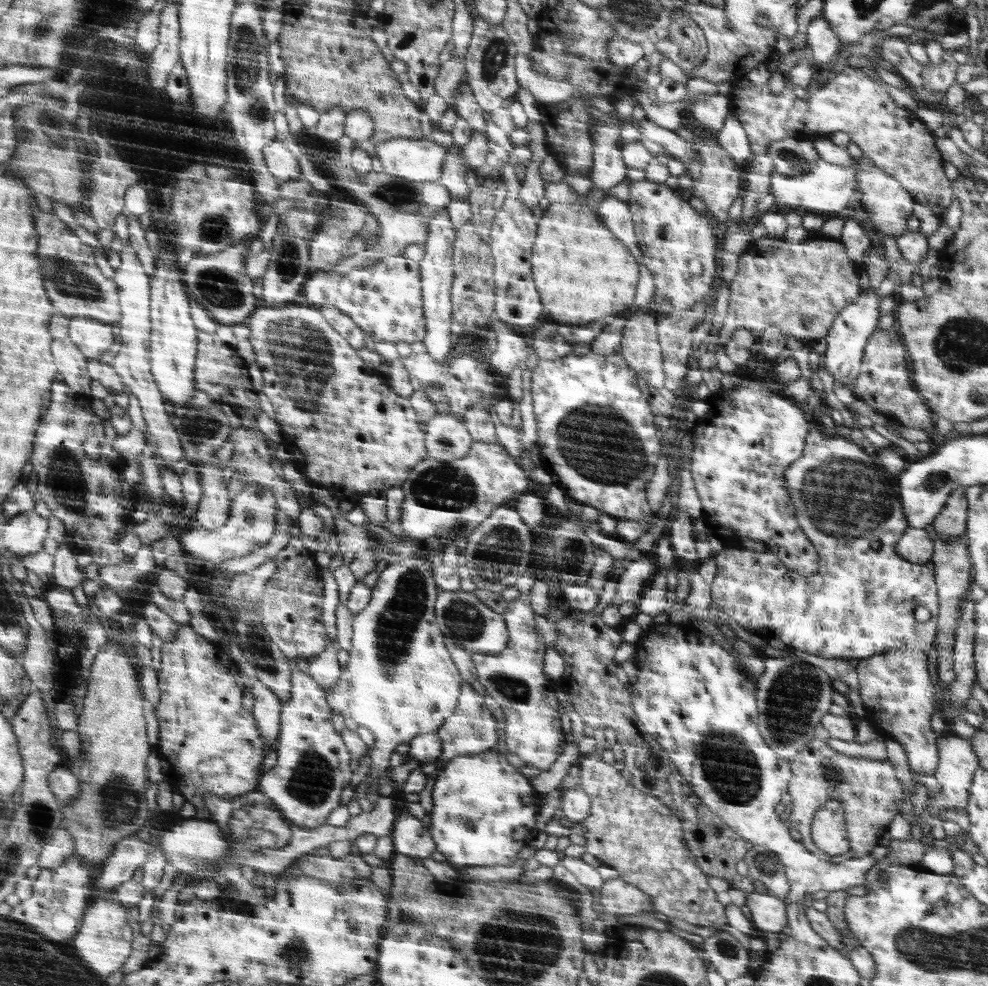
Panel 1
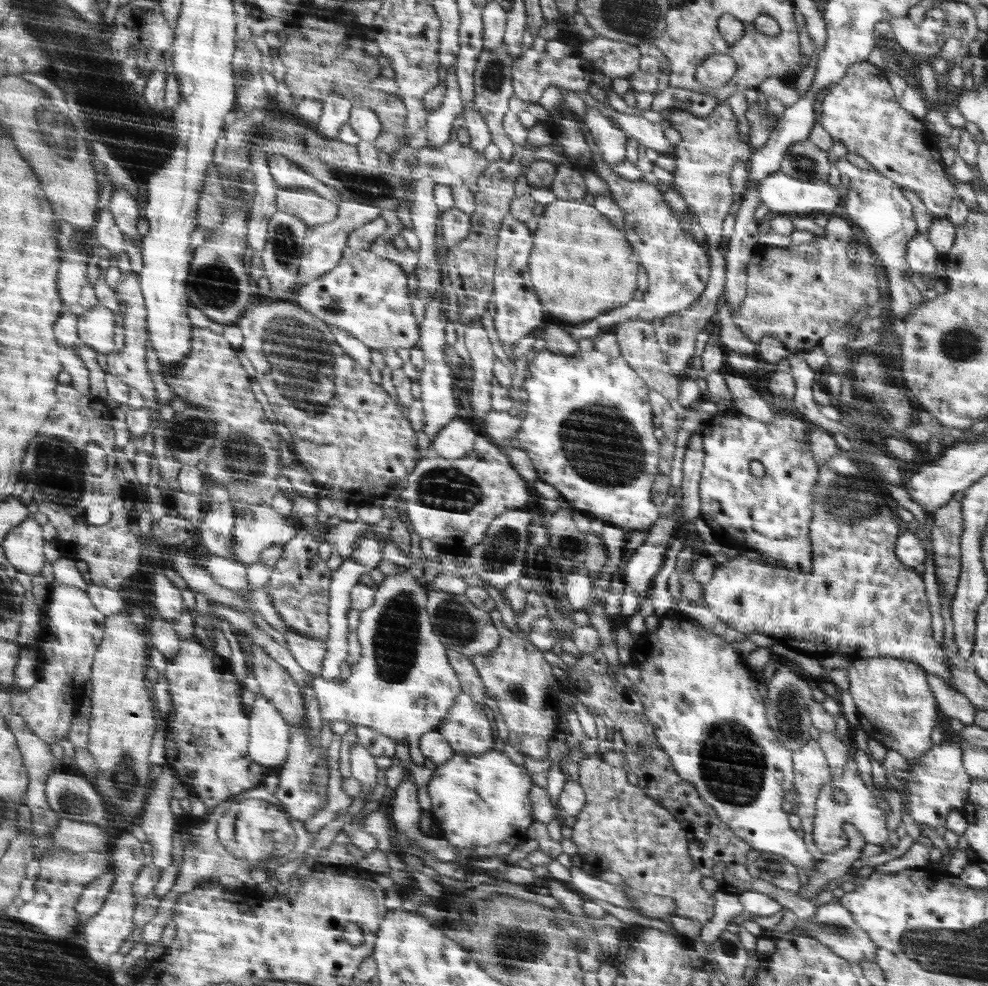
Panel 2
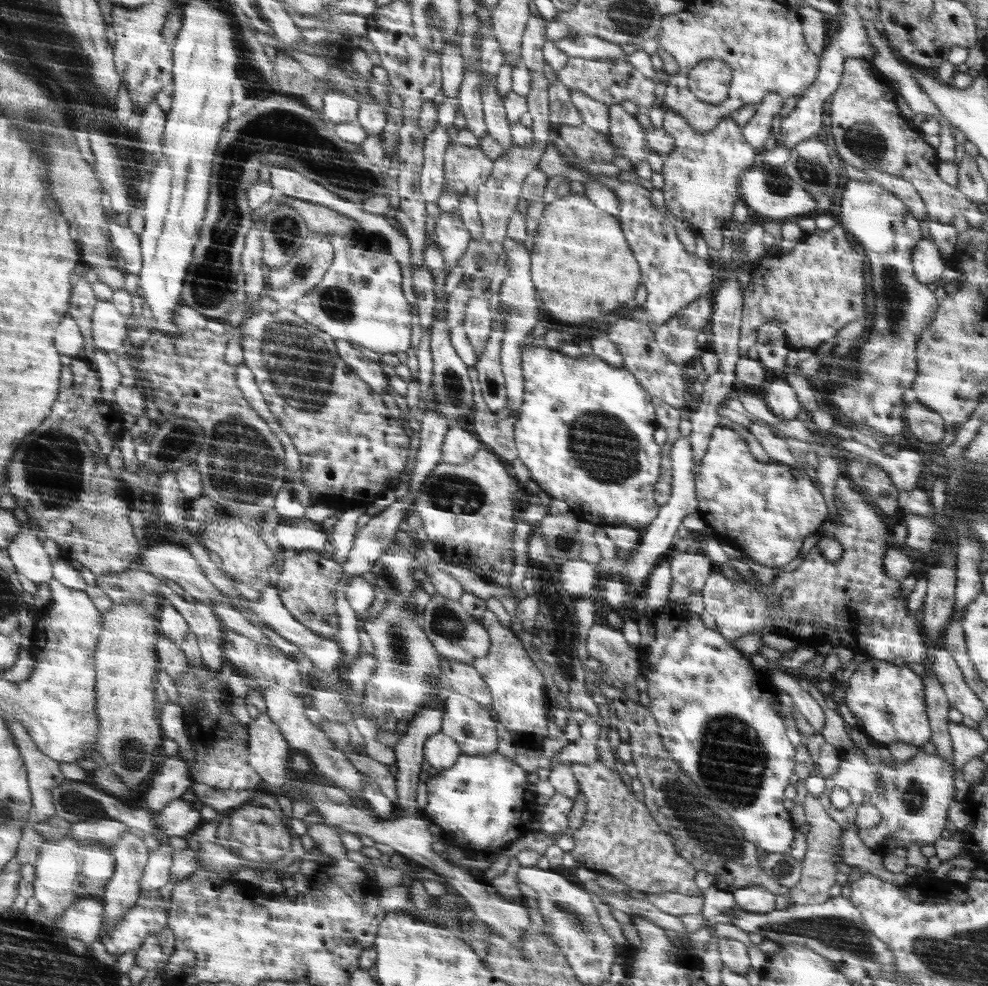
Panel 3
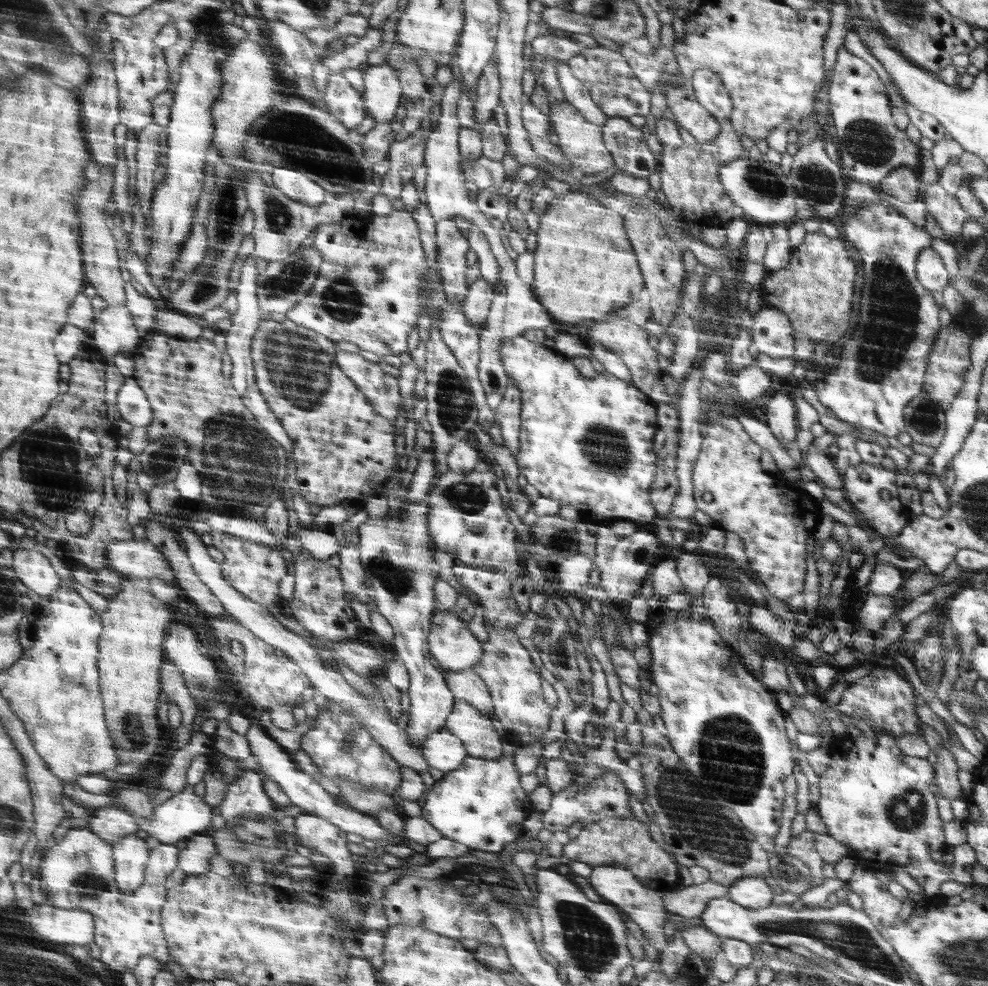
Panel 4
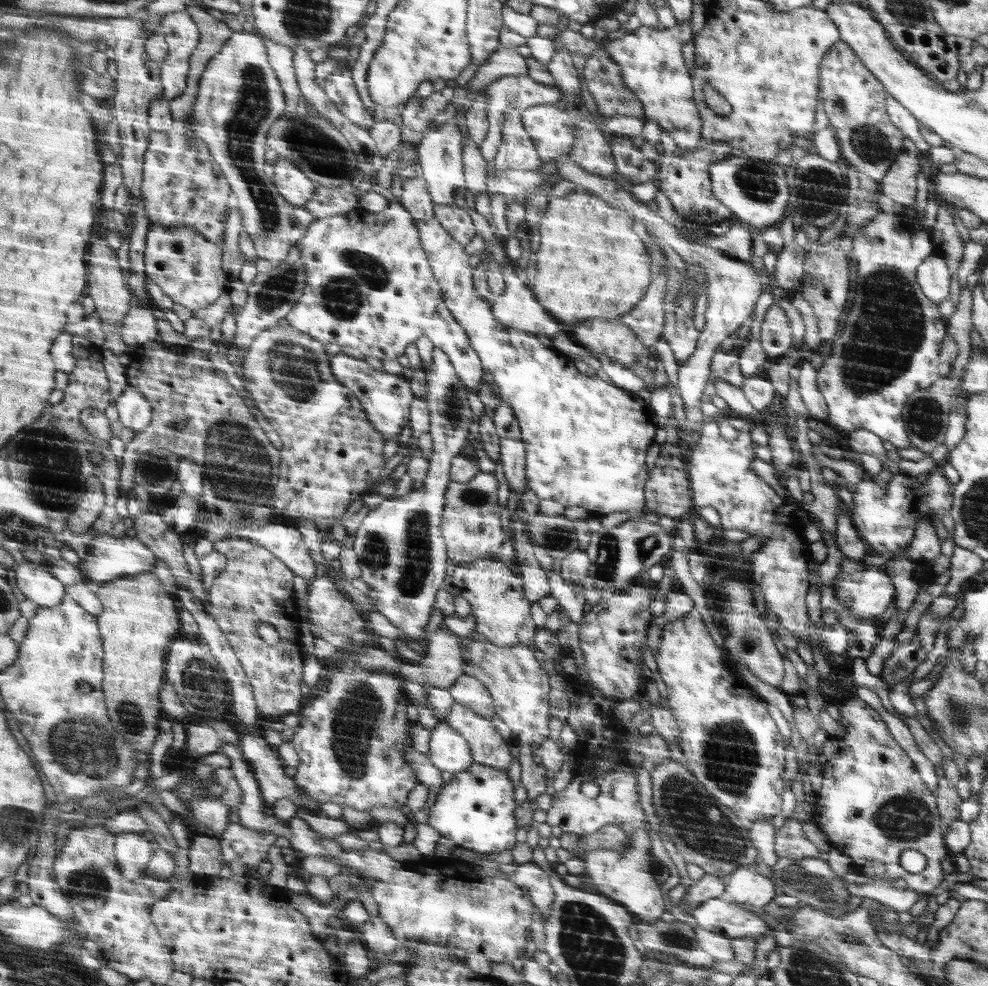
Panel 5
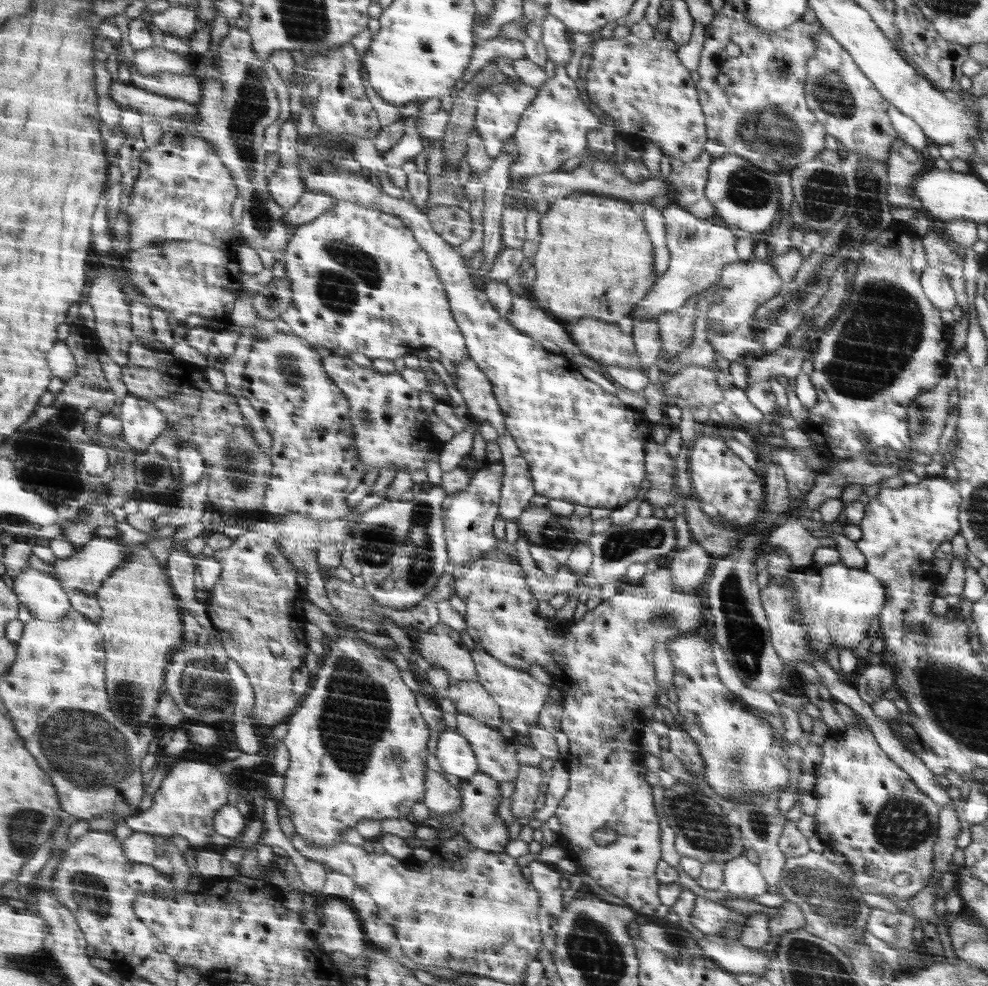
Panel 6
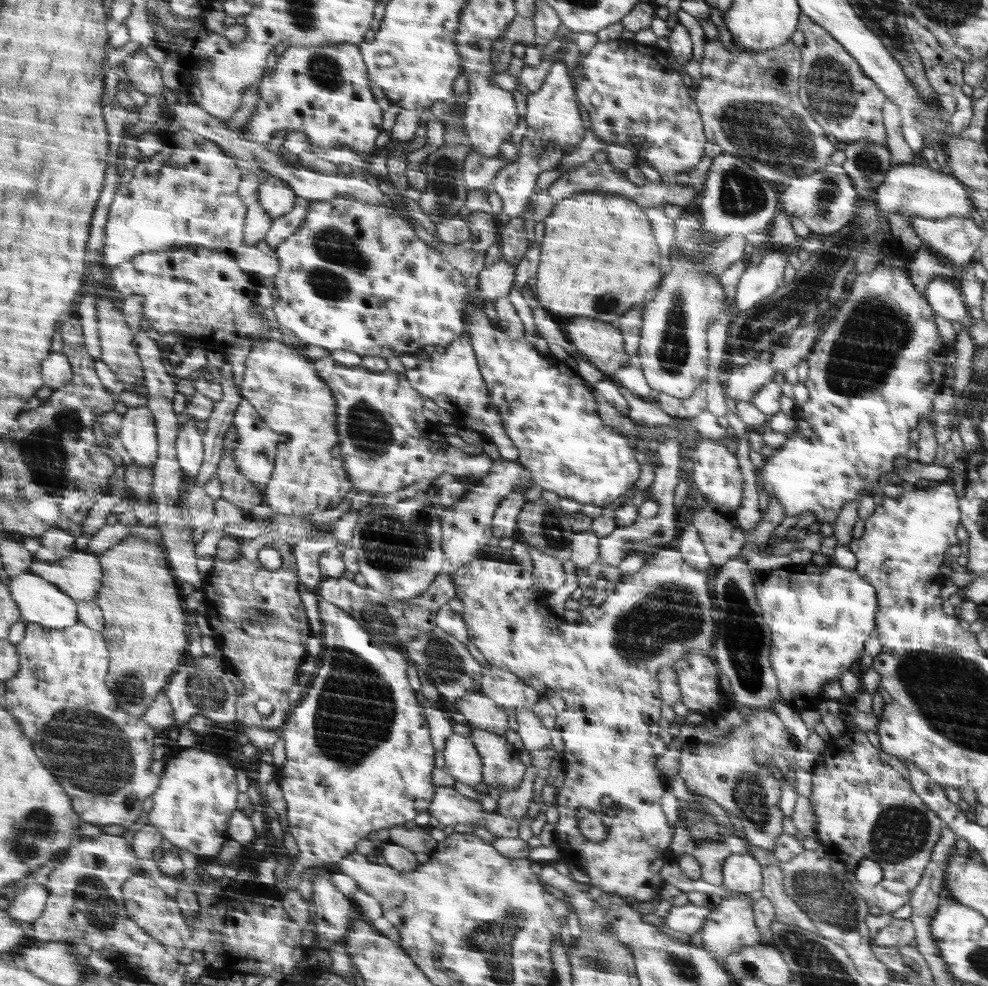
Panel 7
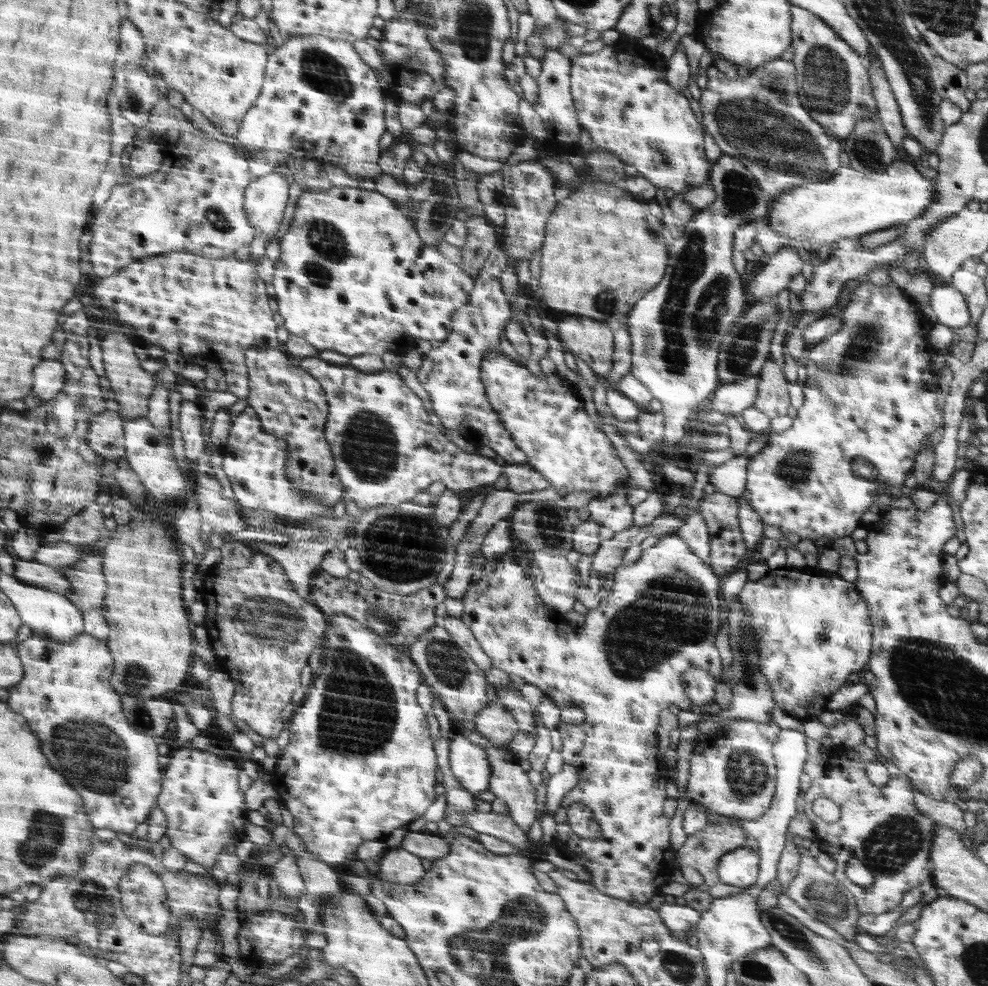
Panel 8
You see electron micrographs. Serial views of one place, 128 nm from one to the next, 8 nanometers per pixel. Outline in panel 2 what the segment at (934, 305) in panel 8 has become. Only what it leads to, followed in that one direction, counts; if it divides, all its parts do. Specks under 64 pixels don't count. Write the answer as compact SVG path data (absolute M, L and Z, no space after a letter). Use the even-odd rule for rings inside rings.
M919 233L911 239L906 248L906 264L910 270L929 279L934 278L937 264L941 259L926 233Z

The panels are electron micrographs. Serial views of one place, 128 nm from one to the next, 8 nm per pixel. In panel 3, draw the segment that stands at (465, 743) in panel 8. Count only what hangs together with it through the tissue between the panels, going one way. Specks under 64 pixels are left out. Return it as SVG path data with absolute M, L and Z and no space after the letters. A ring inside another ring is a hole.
M445 733L430 735L423 746L423 758L439 770L454 766L461 753L457 741Z

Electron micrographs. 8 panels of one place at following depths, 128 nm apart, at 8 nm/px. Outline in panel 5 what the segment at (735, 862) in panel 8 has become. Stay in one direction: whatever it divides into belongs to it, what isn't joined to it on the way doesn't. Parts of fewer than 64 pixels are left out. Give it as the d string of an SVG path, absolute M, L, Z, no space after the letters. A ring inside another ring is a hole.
M750 865L738 867L725 879L725 897L736 902L763 907L778 895L778 887L766 876L750 870Z

